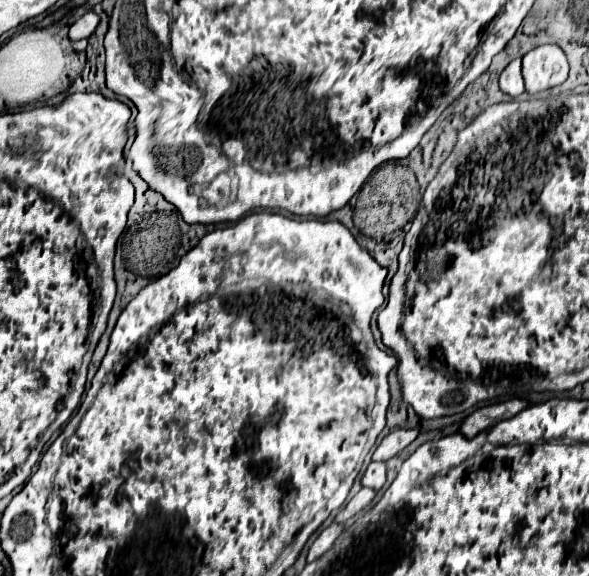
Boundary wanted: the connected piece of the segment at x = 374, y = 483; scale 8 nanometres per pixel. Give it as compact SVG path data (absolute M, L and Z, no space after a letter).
M370 462L362 476L362 486L380 490L386 482L386 462Z

